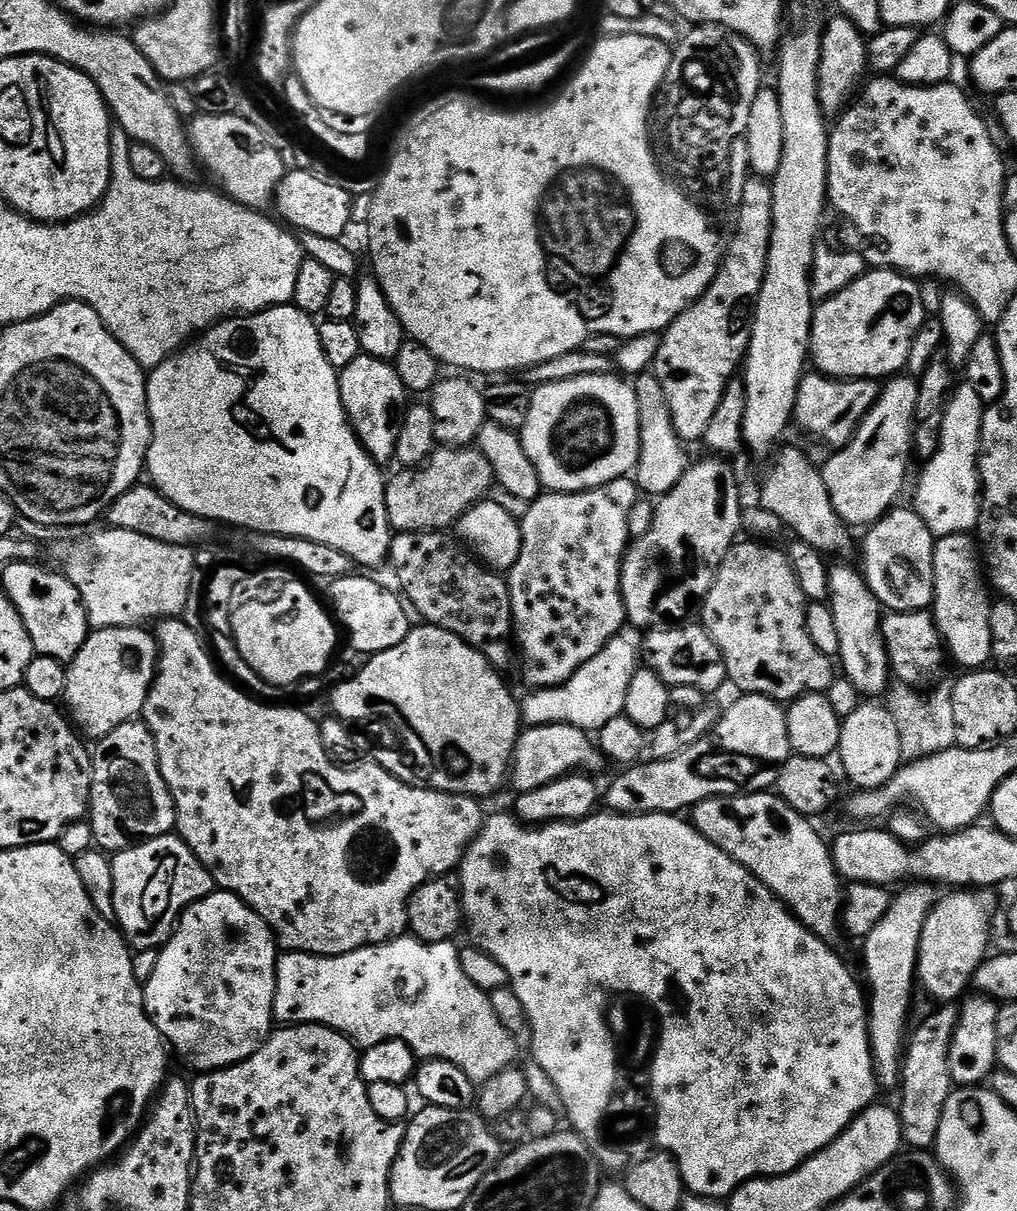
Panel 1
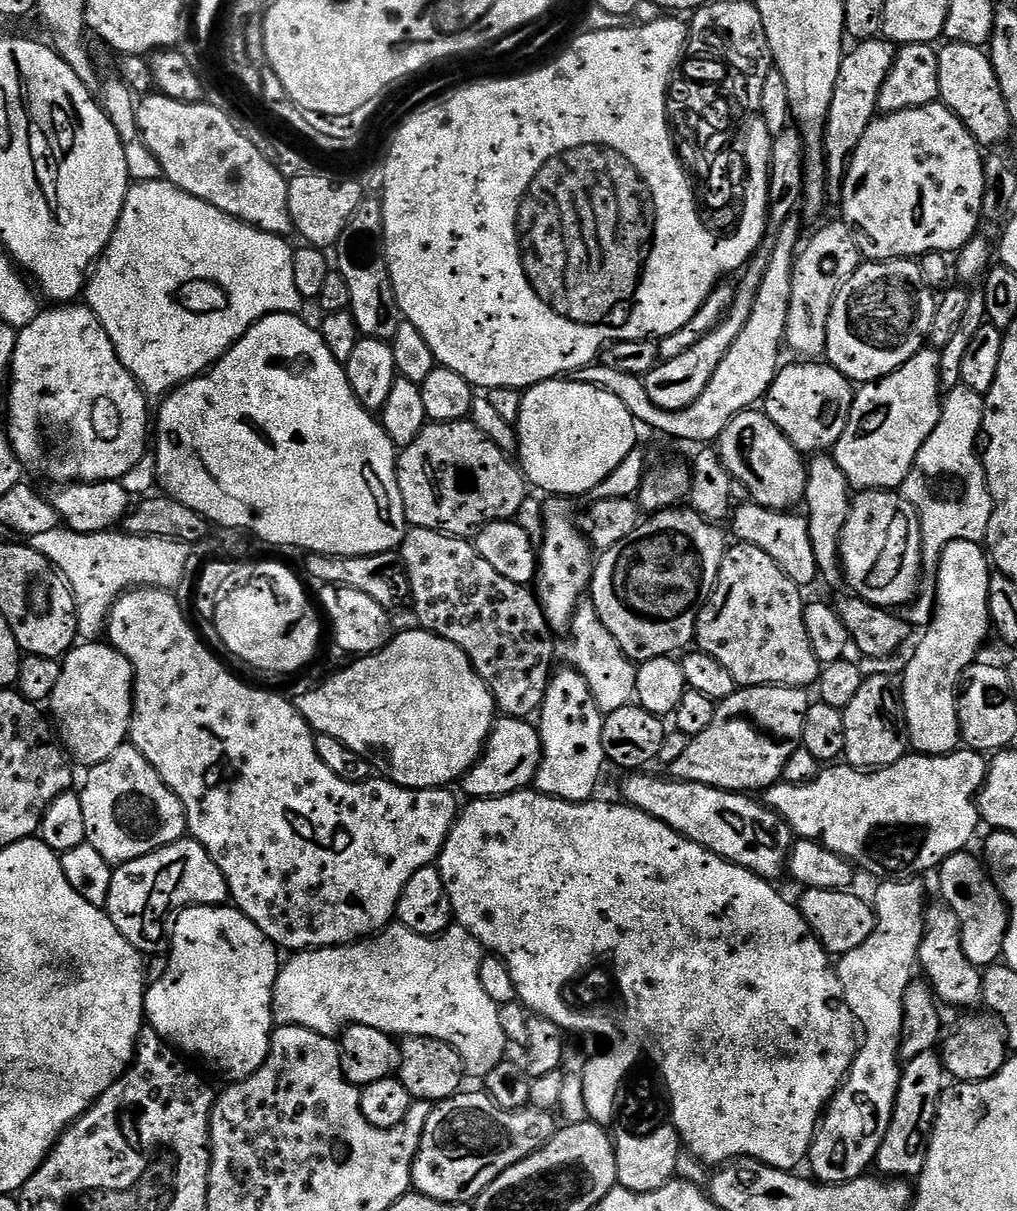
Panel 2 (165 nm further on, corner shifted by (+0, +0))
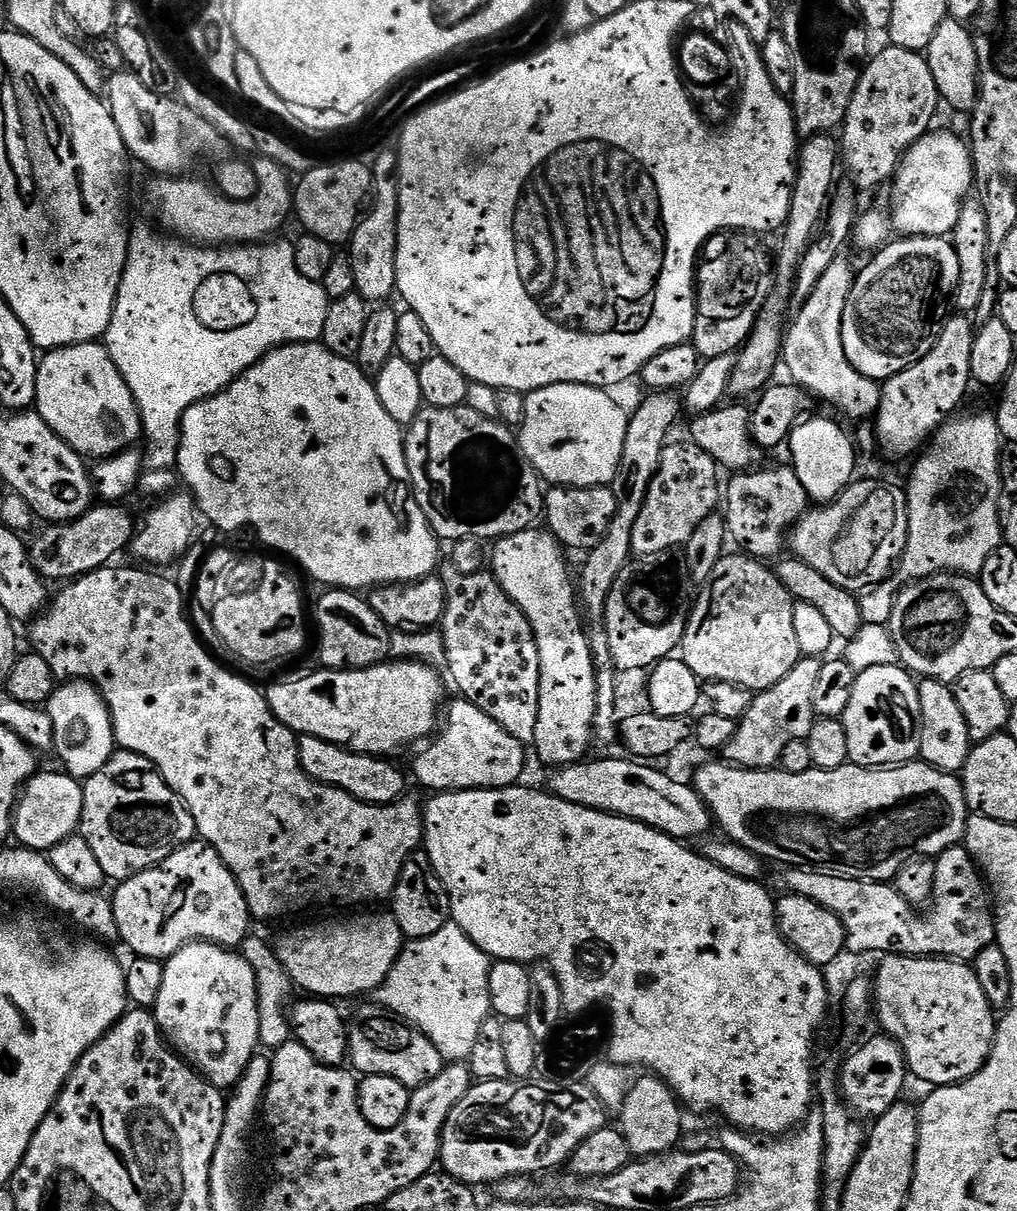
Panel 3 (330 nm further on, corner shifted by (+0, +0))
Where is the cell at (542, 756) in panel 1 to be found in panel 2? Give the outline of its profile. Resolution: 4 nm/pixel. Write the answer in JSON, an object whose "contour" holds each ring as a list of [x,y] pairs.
{"contour":[[[504,716],[492,725],[488,743],[475,766],[465,774],[462,781],[468,798],[489,800],[495,796],[508,796],[512,792],[523,792],[535,781],[540,759],[544,749],[540,743],[540,734],[535,723],[524,718]]]}

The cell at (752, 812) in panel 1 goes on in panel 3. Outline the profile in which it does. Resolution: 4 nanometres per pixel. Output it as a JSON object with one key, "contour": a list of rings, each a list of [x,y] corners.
{"contour":[[[585,758],[579,764],[556,768],[546,784],[547,791],[566,802],[574,802],[574,806],[586,806],[590,810],[609,812],[648,824],[681,842],[695,841],[711,829],[708,827],[713,827],[712,813],[691,783],[683,784],[668,776],[667,771],[652,770],[645,762],[635,758],[592,759]]]}

